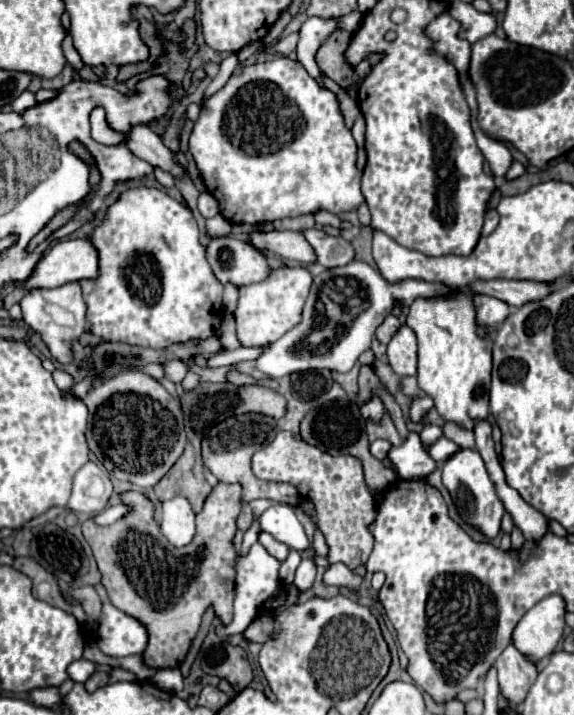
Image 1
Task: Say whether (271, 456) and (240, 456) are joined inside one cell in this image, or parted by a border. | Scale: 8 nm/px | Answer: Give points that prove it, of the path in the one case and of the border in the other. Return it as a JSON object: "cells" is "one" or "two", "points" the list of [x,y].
{"cells":"two","points":[[279,430],[272,443],[253,456],[251,460],[252,471],[258,479],[264,481],[291,483],[298,489],[300,495],[306,501]]}

